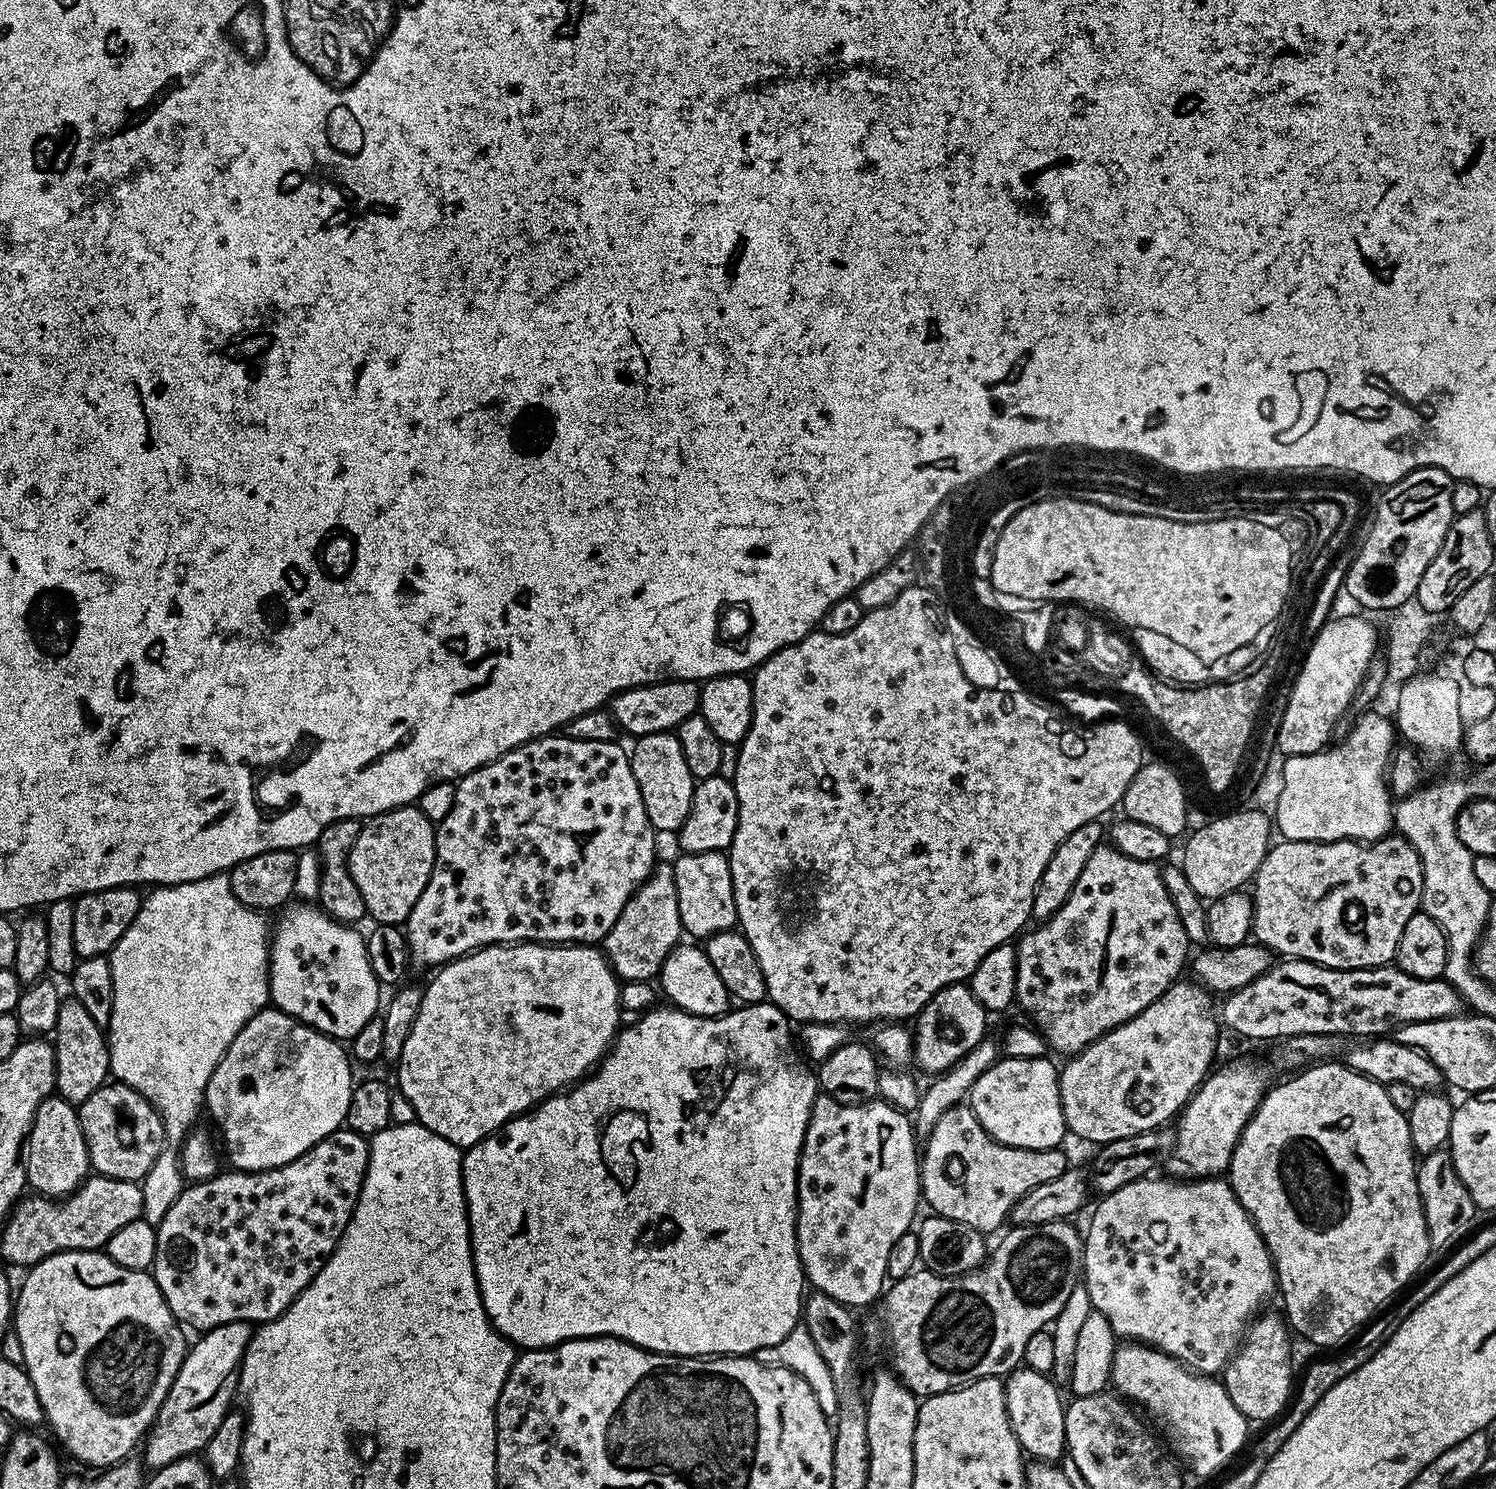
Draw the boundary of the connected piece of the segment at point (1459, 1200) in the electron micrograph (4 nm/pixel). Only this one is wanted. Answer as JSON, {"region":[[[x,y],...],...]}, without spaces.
{"region":[[[1447,1147],[1423,1153],[1416,1170],[1416,1181],[1418,1182],[1418,1194],[1422,1198],[1424,1207],[1429,1245],[1433,1249],[1451,1249],[1453,1245],[1463,1241],[1469,1235],[1473,1227],[1471,1226],[1472,1219],[1478,1215],[1478,1209],[1470,1198],[1470,1190],[1466,1190],[1466,1186],[1458,1178],[1454,1170],[1452,1153]]]}

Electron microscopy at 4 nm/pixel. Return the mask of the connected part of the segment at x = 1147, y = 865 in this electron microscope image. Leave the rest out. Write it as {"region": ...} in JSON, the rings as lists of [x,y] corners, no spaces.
{"region":[[[1111,846],[1098,847],[1090,854],[1090,862],[1086,862],[1086,870],[1074,882],[1070,898],[1049,920],[1036,927],[1040,928],[1025,931],[1019,937],[1020,944],[1015,945],[1015,1003],[1032,1015],[1031,1023],[1044,1037],[1045,1045],[1051,1051],[1053,1048],[1061,1052],[1064,1058],[1075,1056],[1099,1036],[1146,1010],[1177,983],[1176,975],[1183,968],[1185,971],[1190,956],[1190,941],[1186,930],[1182,930],[1182,922],[1178,922],[1178,910],[1170,902],[1161,869],[1150,861],[1126,858],[1126,854]]]}

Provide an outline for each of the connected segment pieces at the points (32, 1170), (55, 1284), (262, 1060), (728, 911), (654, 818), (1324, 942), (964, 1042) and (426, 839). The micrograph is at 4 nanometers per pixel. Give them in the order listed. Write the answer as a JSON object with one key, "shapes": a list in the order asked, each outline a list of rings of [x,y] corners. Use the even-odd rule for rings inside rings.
{"shapes":[[[[59,1094],[46,1097],[38,1106],[32,1129],[26,1137],[26,1180],[31,1191],[49,1198],[63,1198],[72,1195],[89,1175],[88,1147],[82,1134],[79,1111]]],[[[103,1251],[55,1252],[53,1256],[48,1256],[42,1262],[31,1265],[27,1272],[28,1277],[25,1278],[21,1288],[19,1285],[18,1295],[14,1300],[14,1331],[22,1344],[22,1353],[25,1354],[22,1367],[27,1372],[30,1382],[34,1382],[34,1390],[38,1390],[38,1402],[42,1402],[47,1427],[52,1427],[57,1438],[64,1443],[65,1450],[77,1456],[82,1463],[93,1464],[96,1470],[104,1470],[111,1465],[118,1464],[121,1460],[133,1455],[132,1447],[136,1443],[137,1447],[145,1439],[148,1429],[156,1420],[158,1410],[184,1361],[185,1329],[170,1310],[153,1276],[148,1272],[118,1266],[118,1262],[114,1262]]],[[[265,1006],[261,1012],[254,1014],[254,1018],[250,1018],[250,1022],[246,1022],[246,1026],[242,1026],[242,1030],[238,1030],[234,1042],[230,1042],[230,1046],[226,1050],[226,1054],[218,1062],[214,1074],[210,1074],[210,1082],[204,1091],[203,1107],[206,1109],[206,1112],[209,1112],[220,1123],[220,1132],[224,1135],[222,1152],[223,1155],[224,1152],[228,1155],[228,1160],[232,1163],[229,1165],[238,1172],[265,1172],[268,1168],[281,1168],[284,1164],[294,1162],[294,1158],[306,1154],[314,1145],[322,1142],[322,1138],[326,1138],[331,1132],[341,1131],[342,1125],[348,1118],[350,1094],[354,1087],[351,1063],[353,1064],[353,1061],[350,1059],[349,1053],[341,1041],[322,1035],[322,1033],[314,1030],[310,1025],[303,1024],[301,1020],[295,1020],[293,1016],[287,1016],[279,1008]]],[[[685,852],[672,864],[674,886],[678,890],[678,914],[687,935],[707,938],[737,927],[734,886],[724,852]]],[[[655,732],[639,737],[633,744],[636,745],[630,748],[632,773],[638,782],[638,790],[653,828],[660,834],[679,833],[686,822],[686,814],[690,814],[694,781],[690,766],[686,766],[686,758],[682,758],[682,746],[678,738],[672,732]]],[[[1399,834],[1371,842],[1281,839],[1269,847],[1250,888],[1252,936],[1255,943],[1280,958],[1309,960],[1327,968],[1383,968],[1395,961],[1406,922],[1421,911],[1423,889],[1422,862],[1410,841]]],[[[967,983],[951,984],[938,994],[932,996],[930,1002],[915,1017],[914,1035],[912,1038],[912,1054],[915,1067],[920,1067],[924,1072],[939,1074],[948,1068],[953,1068],[967,1052],[974,1050],[986,1039],[984,1032],[988,1028],[989,1013],[974,998],[971,987]]],[[[405,804],[403,808],[392,808],[377,816],[367,817],[362,823],[361,833],[349,852],[348,870],[355,886],[365,902],[365,910],[373,921],[379,924],[407,925],[410,910],[414,910],[414,902],[428,885],[432,867],[436,861],[436,825],[415,804]]]]}

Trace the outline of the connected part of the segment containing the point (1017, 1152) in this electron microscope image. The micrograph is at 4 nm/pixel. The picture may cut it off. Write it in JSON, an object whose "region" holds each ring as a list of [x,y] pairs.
{"region":[[[957,1106],[946,1110],[938,1122],[934,1122],[934,1130],[923,1141],[920,1156],[920,1187],[922,1200],[929,1204],[931,1211],[938,1216],[945,1216],[954,1222],[965,1223],[983,1234],[990,1234],[1000,1223],[1009,1219],[1009,1212],[1015,1203],[1036,1186],[1051,1182],[1070,1167],[1070,1161],[1063,1156],[1060,1148],[1042,1150],[1026,1150],[1011,1148],[999,1144],[978,1122],[971,1107]]]}

